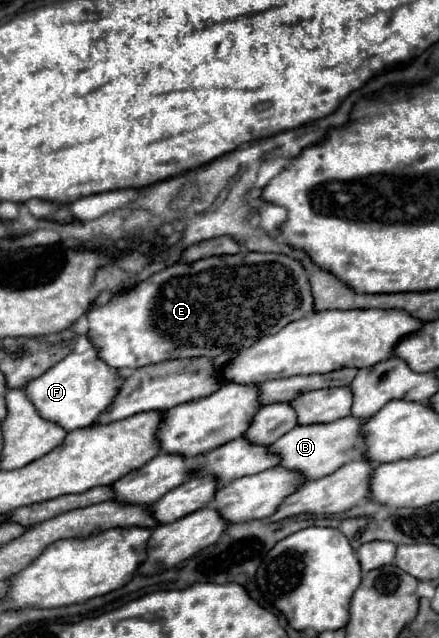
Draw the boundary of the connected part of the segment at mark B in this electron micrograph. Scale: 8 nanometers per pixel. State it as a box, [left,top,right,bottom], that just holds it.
[271,416,365,480]

